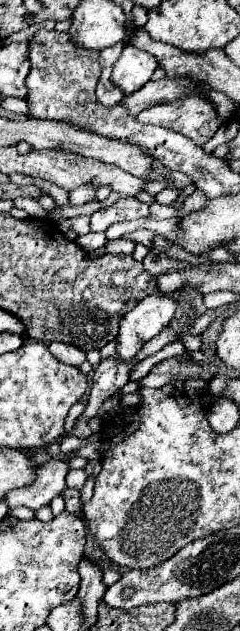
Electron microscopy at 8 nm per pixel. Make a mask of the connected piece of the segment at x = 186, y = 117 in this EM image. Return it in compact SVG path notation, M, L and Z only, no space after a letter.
M190 95L190 99L178 99L174 103L154 105L142 111L136 121L144 125L160 125L182 133L184 137L192 139L198 147L210 141L216 129L222 125L218 123L214 109L210 109L210 105L198 99L196 95Z

